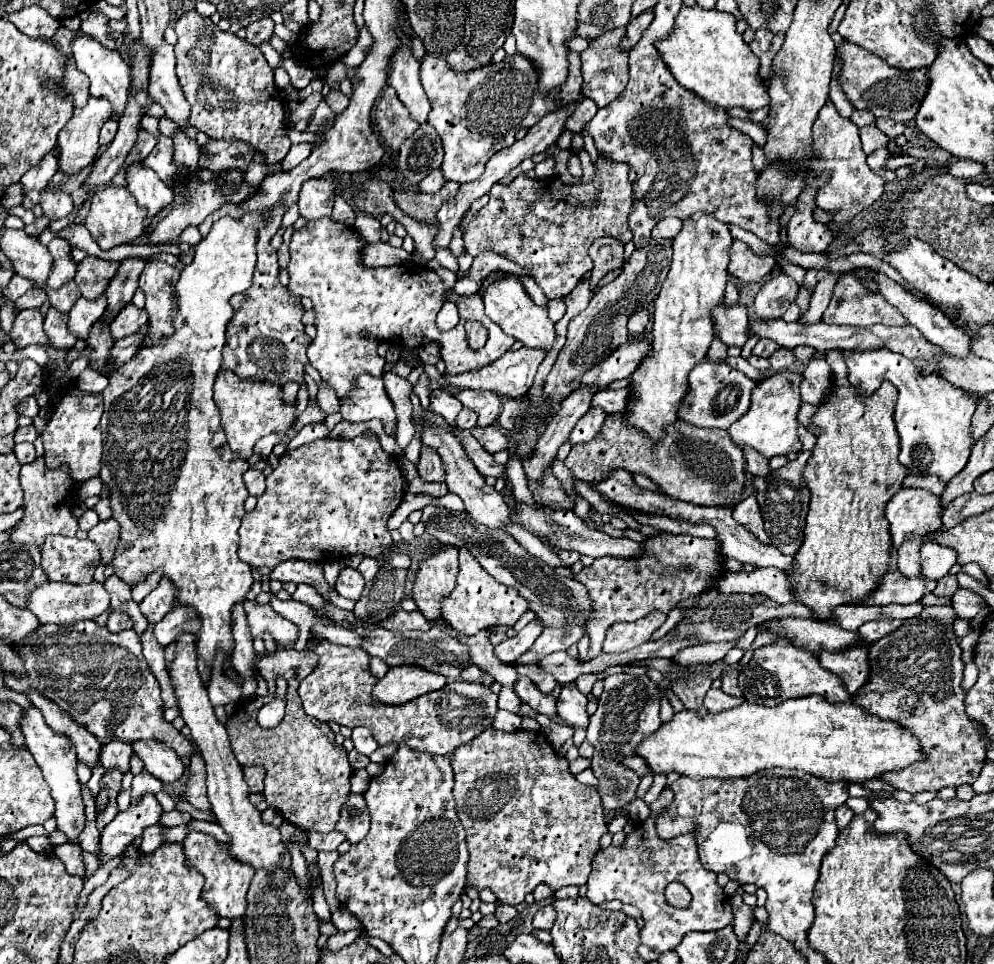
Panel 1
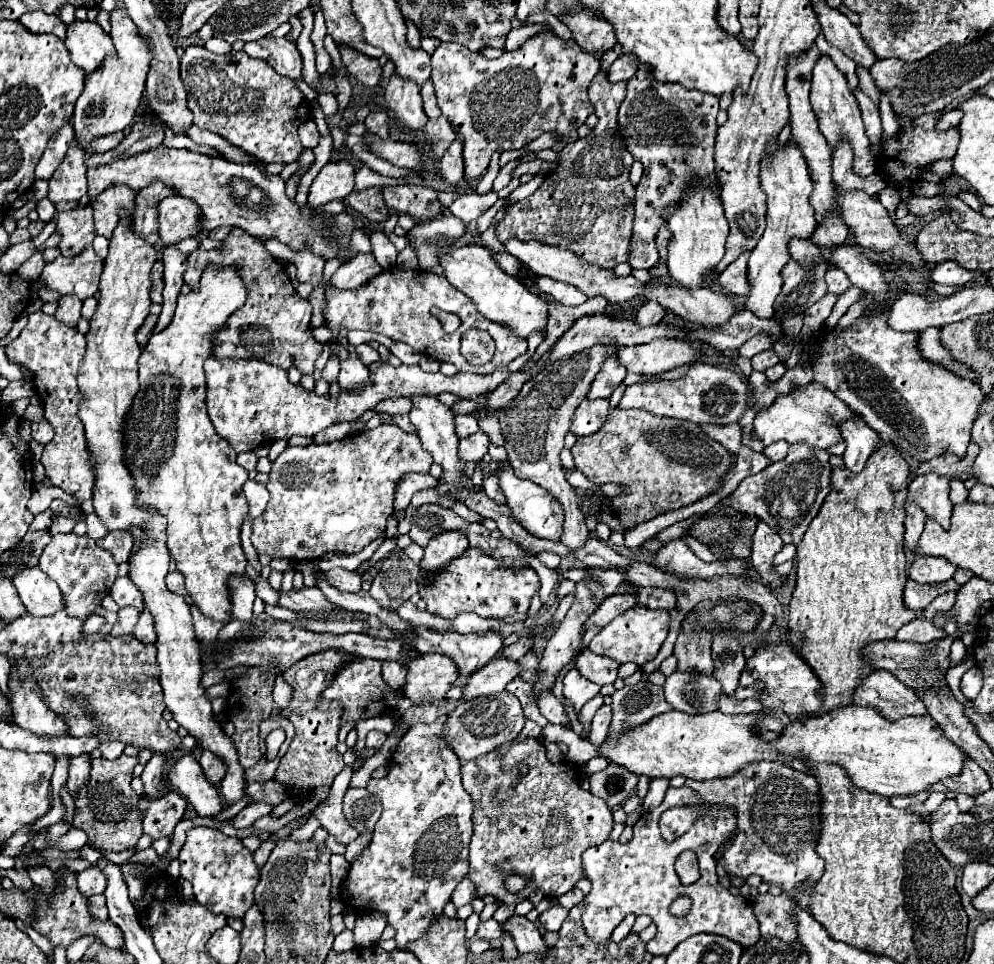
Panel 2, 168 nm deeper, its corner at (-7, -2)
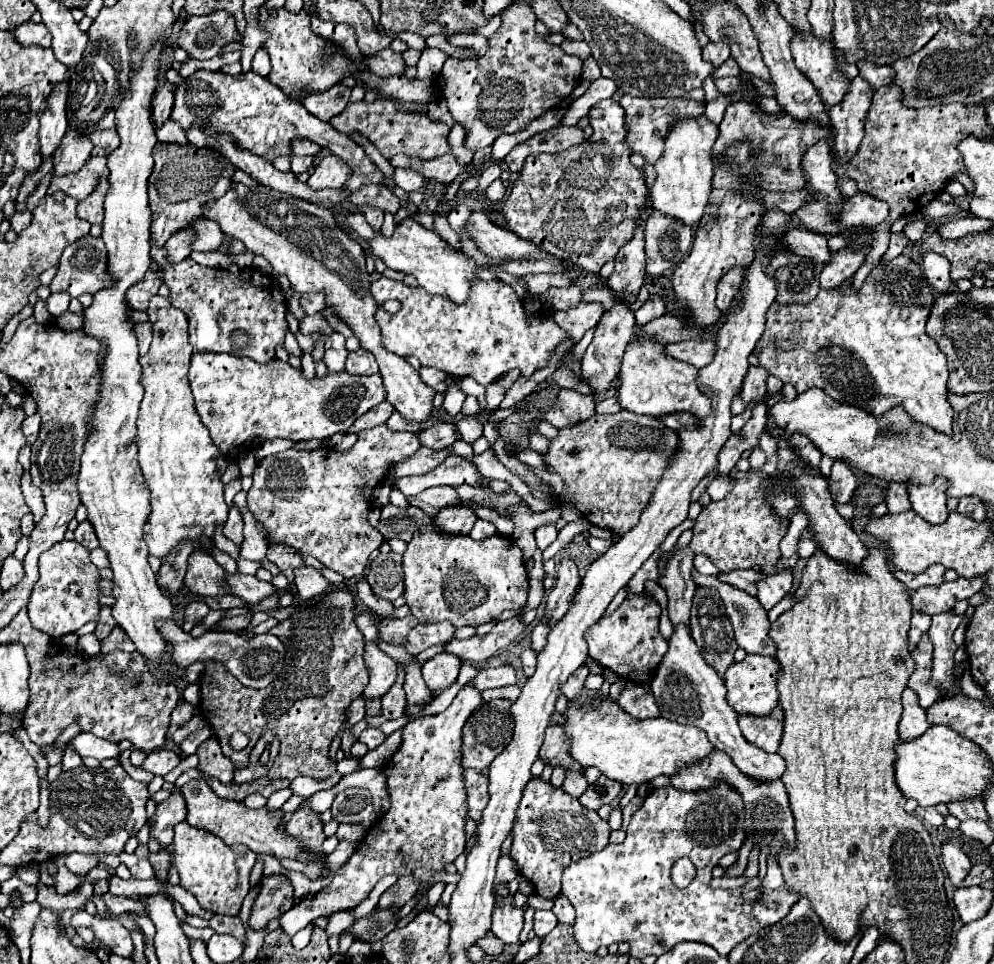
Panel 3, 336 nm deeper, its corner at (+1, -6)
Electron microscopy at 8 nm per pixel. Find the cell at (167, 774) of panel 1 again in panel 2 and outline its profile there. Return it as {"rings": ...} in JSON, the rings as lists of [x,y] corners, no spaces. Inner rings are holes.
{"rings":[[[194,752],[174,762],[174,768],[168,770],[168,780],[176,792],[186,796],[198,816],[218,816],[224,810],[218,788],[206,780]]]}

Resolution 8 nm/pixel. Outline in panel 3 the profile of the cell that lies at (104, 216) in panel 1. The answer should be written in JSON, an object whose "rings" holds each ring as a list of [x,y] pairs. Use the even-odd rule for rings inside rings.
{"rings":[[[102,180],[96,186],[96,190],[86,200],[78,202],[78,216],[82,220],[88,220],[90,224],[98,224],[100,226],[102,218],[104,218],[104,214],[102,214],[102,202],[104,202],[106,194],[108,194],[108,182]]]}

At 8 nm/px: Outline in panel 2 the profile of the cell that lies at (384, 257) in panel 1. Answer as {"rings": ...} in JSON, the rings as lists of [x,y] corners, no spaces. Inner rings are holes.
{"rings":[[[358,254],[348,264],[342,264],[330,278],[330,284],[338,290],[354,290],[362,286],[368,278],[378,276],[382,272],[380,264],[372,254]]]}

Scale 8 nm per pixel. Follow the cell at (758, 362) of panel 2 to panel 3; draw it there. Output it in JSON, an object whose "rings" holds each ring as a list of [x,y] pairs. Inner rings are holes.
{"rings":[[[750,366],[748,374],[744,376],[744,384],[742,384],[742,400],[744,404],[754,402],[754,400],[762,400],[766,396],[766,378],[768,378],[768,370],[762,366]]]}

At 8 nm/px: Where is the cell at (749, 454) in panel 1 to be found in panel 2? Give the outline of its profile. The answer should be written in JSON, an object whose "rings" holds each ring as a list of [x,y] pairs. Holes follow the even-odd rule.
{"rings":[[[730,424],[730,426],[700,426],[712,440],[720,442],[728,452],[736,454],[738,448],[742,446],[742,432],[738,424]]]}

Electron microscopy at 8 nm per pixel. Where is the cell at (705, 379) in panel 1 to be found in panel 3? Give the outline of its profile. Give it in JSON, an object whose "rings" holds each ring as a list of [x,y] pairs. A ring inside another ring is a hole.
{"rings":[[[632,338],[620,368],[618,402],[622,410],[634,414],[666,416],[676,412],[688,412],[696,418],[706,418],[712,412],[712,394],[702,392],[696,378],[698,378],[698,368],[666,356],[662,344],[650,338],[642,338],[642,340]]]}

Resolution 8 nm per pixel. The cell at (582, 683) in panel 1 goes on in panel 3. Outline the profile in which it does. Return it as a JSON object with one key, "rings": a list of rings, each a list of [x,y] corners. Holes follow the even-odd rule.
{"rings":[[[566,770],[566,780],[564,780],[564,784],[562,784],[562,790],[566,790],[568,794],[572,794],[572,796],[582,796],[584,794],[584,790],[588,788],[588,782],[586,782],[586,778],[584,778],[584,772],[582,770]]]}

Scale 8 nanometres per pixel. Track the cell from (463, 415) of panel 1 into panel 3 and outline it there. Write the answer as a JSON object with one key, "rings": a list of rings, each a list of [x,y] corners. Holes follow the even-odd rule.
{"rings":[[[440,420],[438,424],[430,426],[428,430],[422,430],[418,434],[422,446],[430,446],[432,450],[442,450],[456,442],[456,426],[450,420]]]}

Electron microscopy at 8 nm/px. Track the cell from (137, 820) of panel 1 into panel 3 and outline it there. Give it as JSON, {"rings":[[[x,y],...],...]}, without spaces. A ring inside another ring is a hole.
{"rings":[[[180,792],[172,794],[168,800],[160,802],[156,806],[156,812],[152,818],[148,818],[148,828],[150,828],[150,838],[154,838],[160,846],[170,846],[172,844],[172,832],[178,822],[186,818],[186,804],[184,796]]]}

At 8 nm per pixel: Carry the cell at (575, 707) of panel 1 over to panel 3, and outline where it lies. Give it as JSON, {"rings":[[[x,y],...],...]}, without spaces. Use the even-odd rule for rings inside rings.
{"rings":[[[580,666],[574,674],[570,674],[568,676],[568,680],[562,684],[562,694],[568,698],[568,700],[574,700],[576,696],[580,696],[582,694],[582,690],[584,690],[584,682],[586,682],[586,676],[588,676],[590,672],[586,670],[586,666]]]}

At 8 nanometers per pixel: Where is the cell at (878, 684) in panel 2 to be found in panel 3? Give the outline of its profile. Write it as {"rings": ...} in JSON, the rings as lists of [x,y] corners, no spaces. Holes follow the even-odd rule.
{"rings":[[[904,688],[902,692],[902,718],[898,724],[898,736],[900,740],[916,738],[918,734],[924,734],[930,728],[930,722],[926,720],[926,712],[918,706],[918,696],[912,688]]]}

